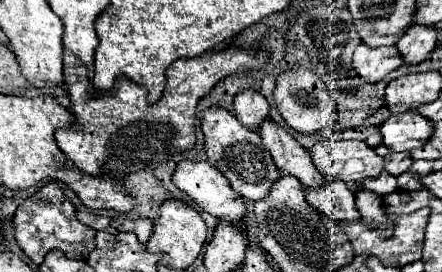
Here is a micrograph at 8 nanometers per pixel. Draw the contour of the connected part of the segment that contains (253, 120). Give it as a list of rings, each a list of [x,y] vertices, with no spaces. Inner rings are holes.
[[[242,91],[234,99],[234,113],[244,127],[248,127],[252,131],[258,131],[260,123],[268,119],[266,99],[256,91]]]

